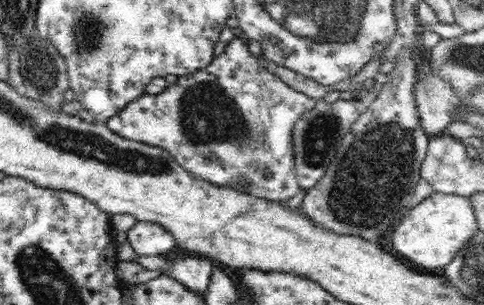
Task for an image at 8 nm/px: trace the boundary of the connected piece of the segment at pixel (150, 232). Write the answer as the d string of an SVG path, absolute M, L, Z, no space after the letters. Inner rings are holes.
M138 222L127 233L127 240L138 255L166 255L175 245L175 239L160 224Z

